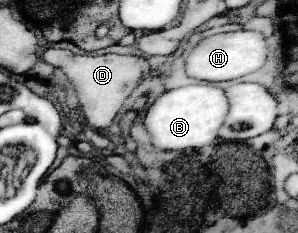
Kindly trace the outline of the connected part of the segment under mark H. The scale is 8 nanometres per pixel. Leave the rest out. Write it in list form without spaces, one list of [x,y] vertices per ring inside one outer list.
[[[235,31],[235,33],[221,33],[203,39],[187,57],[187,75],[201,79],[201,81],[231,81],[239,79],[243,75],[249,75],[253,71],[259,71],[269,55],[267,41],[263,33],[257,31]]]

